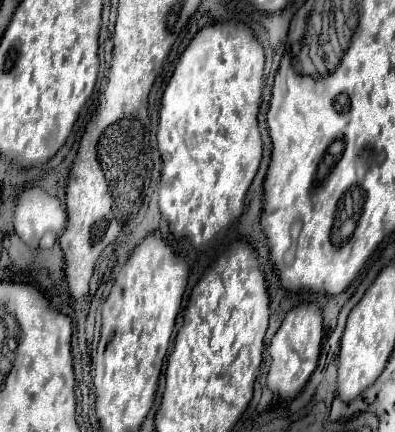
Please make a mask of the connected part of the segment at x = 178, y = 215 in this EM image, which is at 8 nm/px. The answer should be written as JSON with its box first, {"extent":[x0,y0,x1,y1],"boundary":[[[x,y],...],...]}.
{"extent":[157,21,265,247],"boundary":[[[237,21],[203,27],[183,51],[161,97],[157,145],[163,159],[159,209],[175,237],[187,237],[193,247],[211,243],[243,211],[243,201],[261,163],[257,111],[263,87],[265,53],[253,31]]]}

